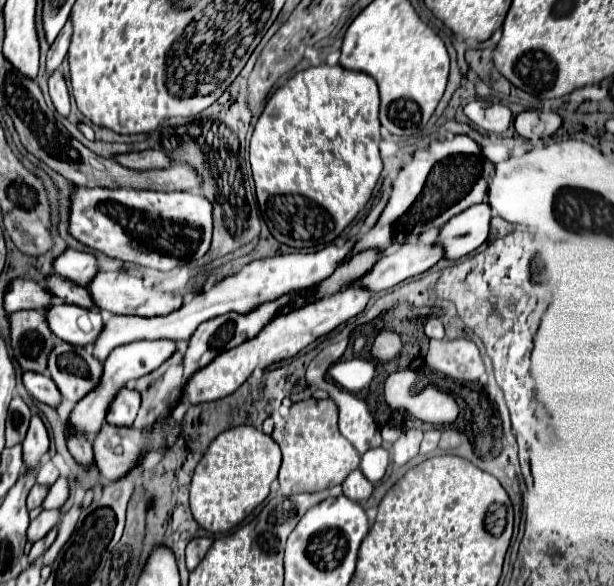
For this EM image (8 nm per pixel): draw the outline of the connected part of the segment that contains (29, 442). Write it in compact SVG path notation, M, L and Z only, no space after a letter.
M35 414L31 418L31 426L29 426L29 432L23 442L25 468L35 468L47 450L49 450L49 434L47 434L47 428L45 428L41 416Z

